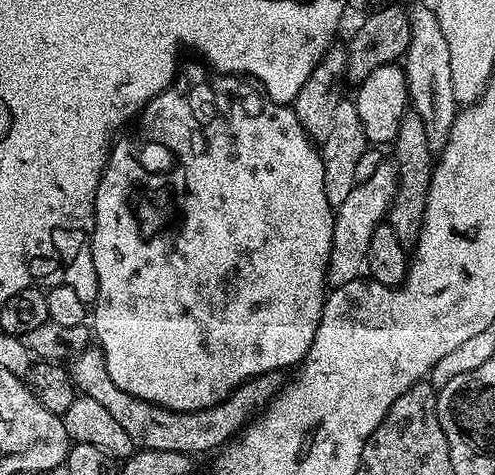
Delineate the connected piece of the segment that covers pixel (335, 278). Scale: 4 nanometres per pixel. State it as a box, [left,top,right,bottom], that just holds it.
[325,161,397,288]

